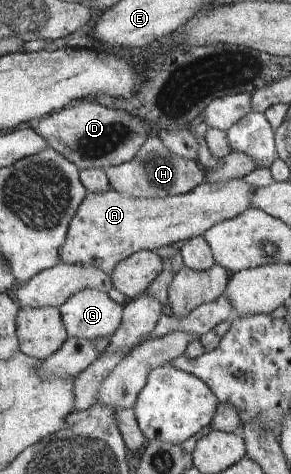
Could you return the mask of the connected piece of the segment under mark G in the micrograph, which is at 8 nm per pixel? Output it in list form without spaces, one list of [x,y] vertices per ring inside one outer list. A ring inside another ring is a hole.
[[[95,289],[78,291],[59,309],[68,330],[68,337],[111,337],[121,327],[122,305],[114,303],[106,293]]]

